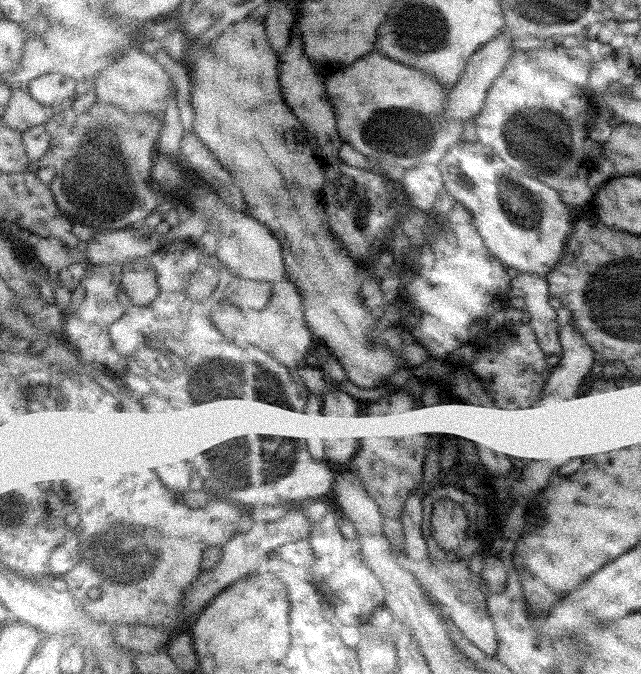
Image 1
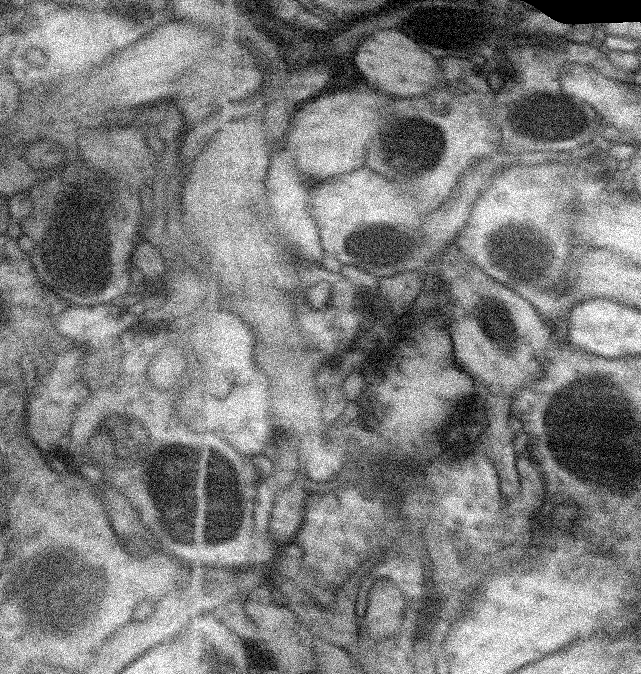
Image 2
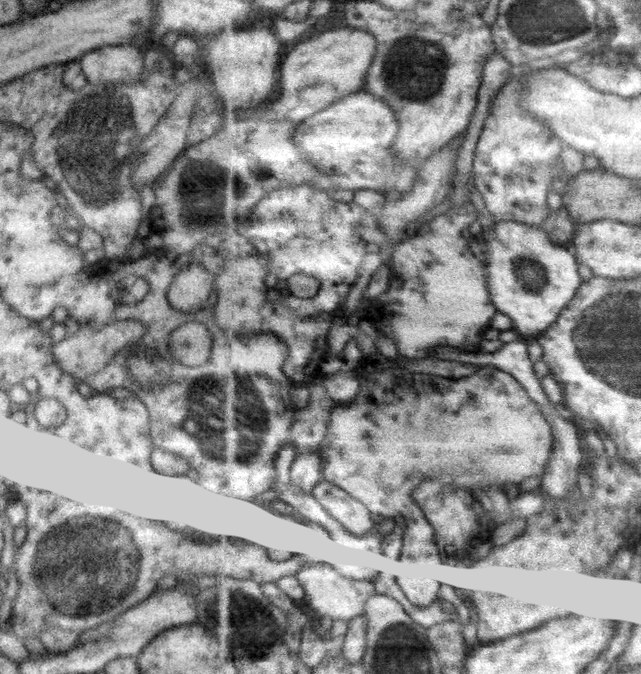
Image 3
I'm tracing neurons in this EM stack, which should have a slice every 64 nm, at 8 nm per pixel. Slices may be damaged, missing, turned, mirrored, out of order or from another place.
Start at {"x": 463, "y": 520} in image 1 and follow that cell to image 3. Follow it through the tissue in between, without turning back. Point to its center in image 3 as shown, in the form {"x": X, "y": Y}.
{"x": 480, "y": 429}

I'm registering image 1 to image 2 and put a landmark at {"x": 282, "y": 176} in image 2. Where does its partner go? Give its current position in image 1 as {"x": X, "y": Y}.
{"x": 291, "y": 69}

